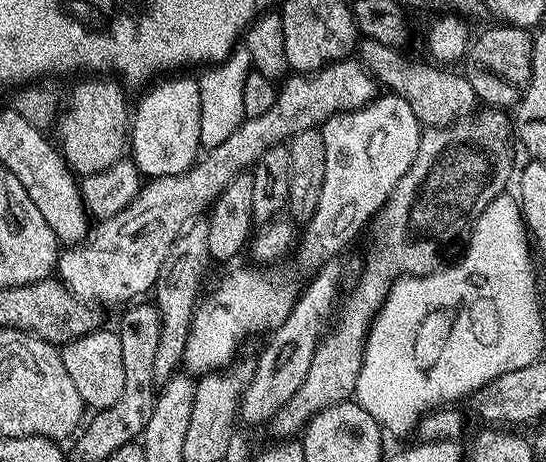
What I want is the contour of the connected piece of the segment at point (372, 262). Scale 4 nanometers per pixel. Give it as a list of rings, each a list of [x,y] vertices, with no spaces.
[[[478,110],[472,117],[462,118],[448,125],[429,125],[422,130],[419,149],[403,177],[391,189],[384,205],[377,212],[376,222],[381,222],[381,236],[373,247],[373,252],[365,259],[365,268],[349,295],[349,304],[333,326],[321,336],[321,341],[315,349],[315,357],[311,369],[307,369],[307,377],[293,397],[275,416],[275,424],[282,431],[282,436],[293,437],[308,423],[316,411],[327,409],[336,403],[348,403],[357,394],[359,369],[365,356],[365,342],[369,336],[369,326],[379,313],[389,288],[398,279],[406,275],[428,275],[438,266],[440,259],[448,257],[452,251],[460,252],[469,241],[473,231],[473,222],[480,217],[483,209],[491,205],[497,195],[506,190],[509,174],[513,171],[513,155],[509,152],[511,143],[511,119],[504,110]]]

